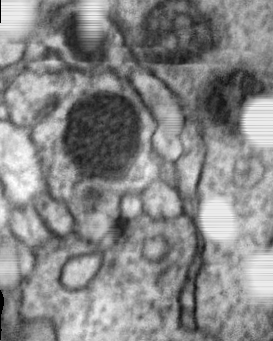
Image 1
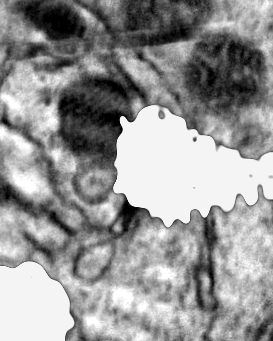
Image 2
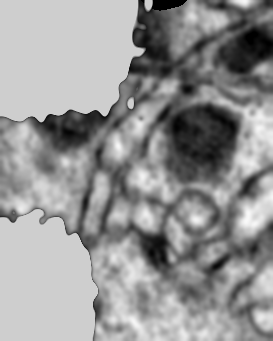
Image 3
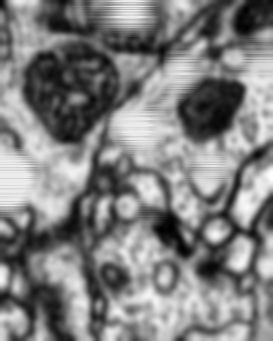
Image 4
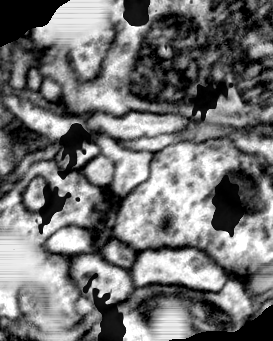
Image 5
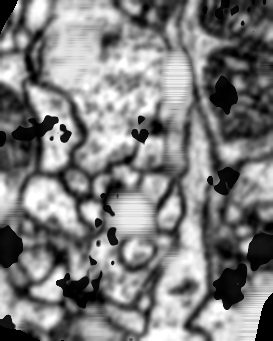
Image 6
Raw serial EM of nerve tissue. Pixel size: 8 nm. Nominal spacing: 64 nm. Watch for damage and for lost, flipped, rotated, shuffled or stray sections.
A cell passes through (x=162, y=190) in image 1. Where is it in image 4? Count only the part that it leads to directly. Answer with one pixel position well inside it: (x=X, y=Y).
(x=127, y=207)

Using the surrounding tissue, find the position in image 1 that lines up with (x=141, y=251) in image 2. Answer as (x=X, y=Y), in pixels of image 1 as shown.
(x=128, y=267)

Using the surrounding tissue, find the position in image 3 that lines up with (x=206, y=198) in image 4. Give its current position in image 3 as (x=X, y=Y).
(x=195, y=223)

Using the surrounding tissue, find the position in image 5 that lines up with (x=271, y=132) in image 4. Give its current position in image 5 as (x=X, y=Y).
(x=240, y=259)

